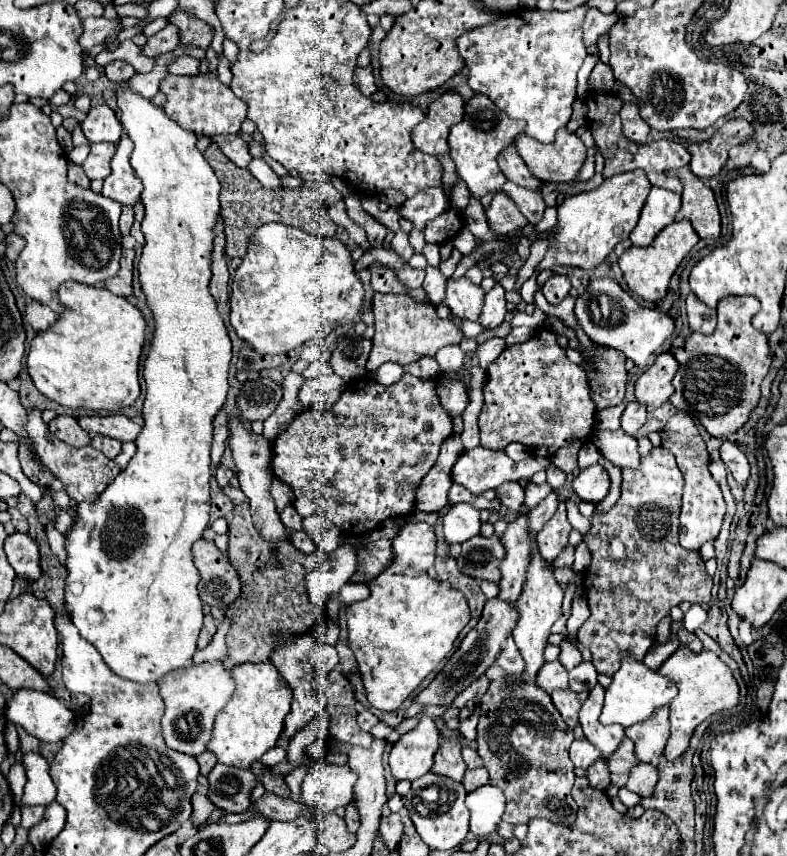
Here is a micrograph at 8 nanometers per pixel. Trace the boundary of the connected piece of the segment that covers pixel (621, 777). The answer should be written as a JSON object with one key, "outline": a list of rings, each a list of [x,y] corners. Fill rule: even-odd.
{"outline":[[[623,738],[623,742],[619,744],[619,750],[607,760],[607,766],[611,770],[611,782],[617,788],[623,788],[629,780],[629,772],[633,766],[637,766],[639,760],[635,756],[633,750],[633,742],[629,738]]]}

